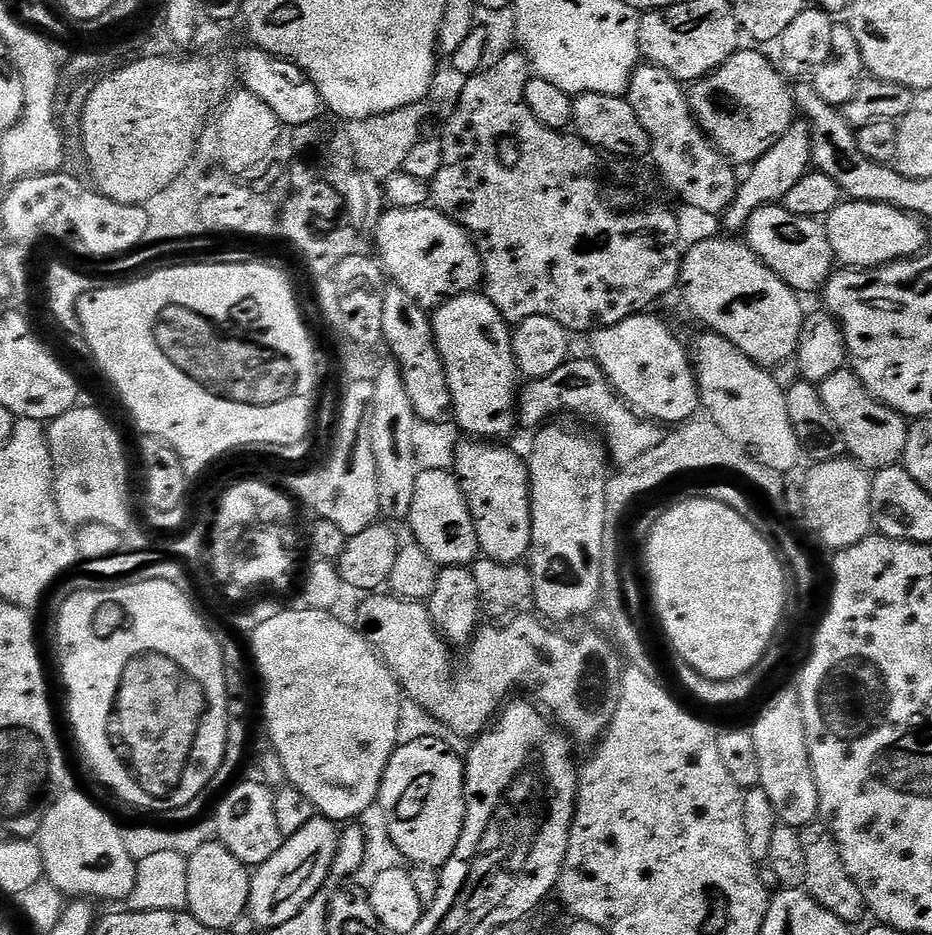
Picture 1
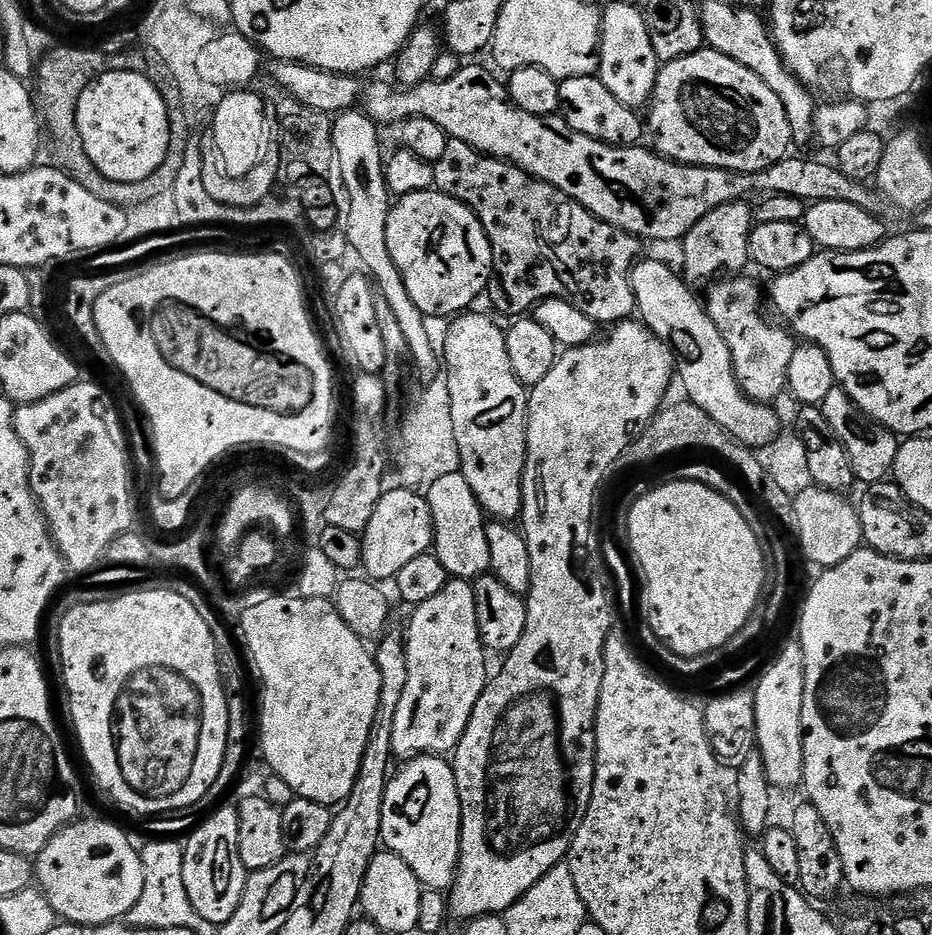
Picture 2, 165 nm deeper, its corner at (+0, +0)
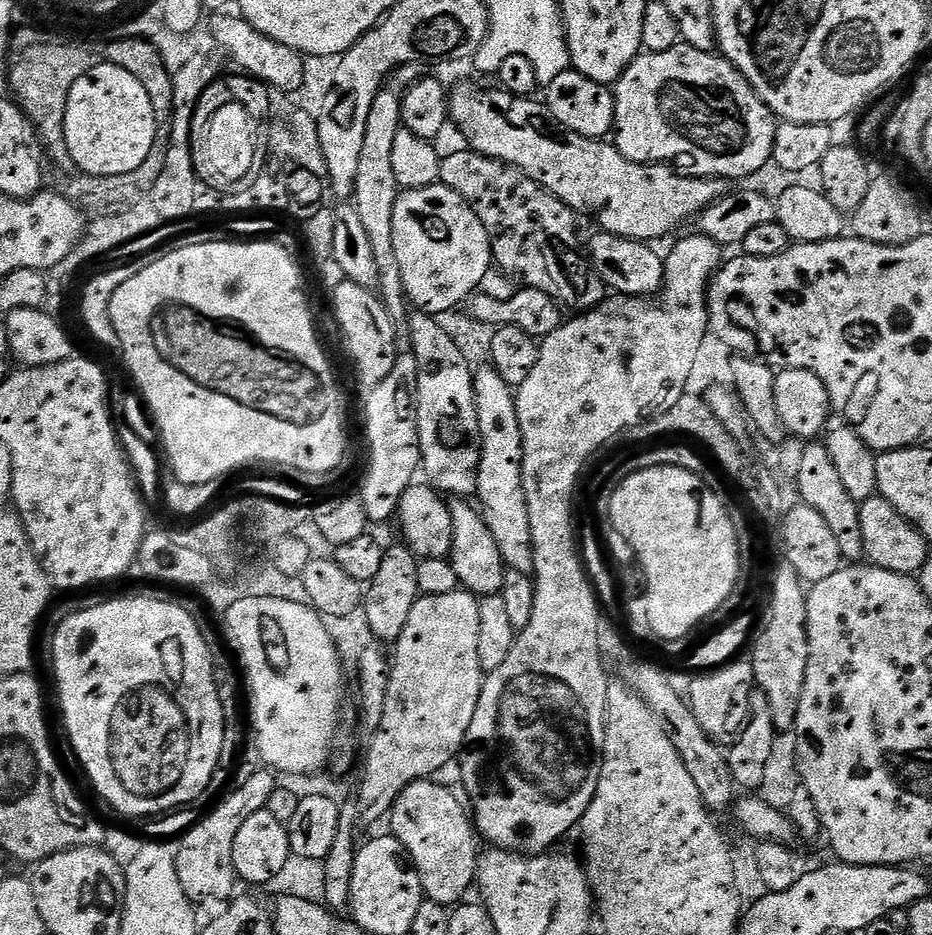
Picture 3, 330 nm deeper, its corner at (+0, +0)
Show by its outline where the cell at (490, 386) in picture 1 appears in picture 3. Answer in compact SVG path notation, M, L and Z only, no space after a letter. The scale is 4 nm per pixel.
M484 366L473 375L473 394L477 404L478 430L480 431L480 465L477 468L475 497L480 498L479 507L482 509L486 526L490 526L490 534L498 545L498 554L502 554L505 569L532 576L534 573L534 534L530 530L530 510L526 506L524 443L516 413L514 389L506 382L502 382L502 378L492 367Z

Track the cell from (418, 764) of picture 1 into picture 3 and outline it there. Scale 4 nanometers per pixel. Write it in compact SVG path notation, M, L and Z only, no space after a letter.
M435 779L419 780L396 799L390 813L391 835L406 846L408 857L416 867L427 899L445 906L455 906L465 899L468 887L476 884L478 867L478 833L469 813L448 788Z

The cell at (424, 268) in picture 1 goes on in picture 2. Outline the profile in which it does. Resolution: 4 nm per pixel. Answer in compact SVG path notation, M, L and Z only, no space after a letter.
M435 190L426 192L415 192L409 196L399 197L391 205L388 221L386 222L386 246L390 246L390 258L394 258L394 266L398 266L398 274L402 274L402 282L406 282L406 290L410 293L410 298L414 298L414 306L424 312L428 318L452 318L457 314L463 314L473 307L472 304L484 292L484 287L489 287L492 271L492 251L490 242L486 238L486 230L482 226L480 219L472 213L470 209L460 200L455 200L453 196L447 196Z

